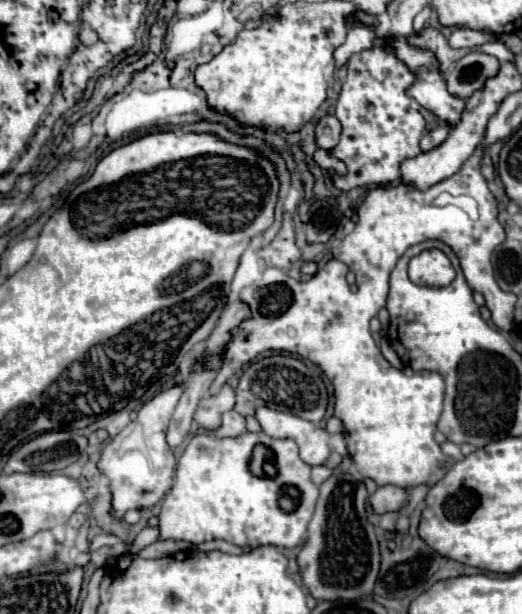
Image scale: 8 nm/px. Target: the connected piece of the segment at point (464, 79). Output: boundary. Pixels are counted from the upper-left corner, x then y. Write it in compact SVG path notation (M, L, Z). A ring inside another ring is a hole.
M473 50L467 56L463 56L455 68L451 68L445 74L447 90L455 98L469 98L473 92L483 90L485 82L493 78L499 70L499 60L495 56L489 56L481 50Z

